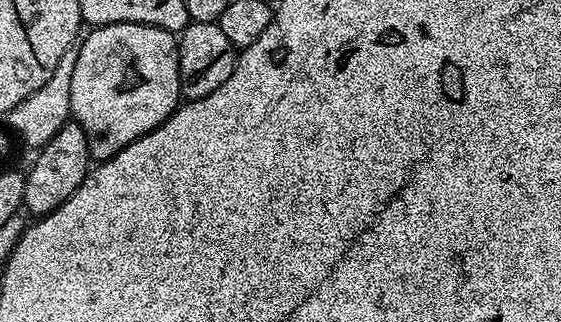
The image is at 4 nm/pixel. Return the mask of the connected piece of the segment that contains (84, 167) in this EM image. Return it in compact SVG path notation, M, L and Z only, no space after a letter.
M68 122L63 124L59 133L47 141L47 145L36 152L37 160L33 168L28 169L25 175L25 200L24 210L30 211L33 217L40 217L51 213L59 205L63 205L83 185L83 181L90 173L91 160L87 137L78 123Z

